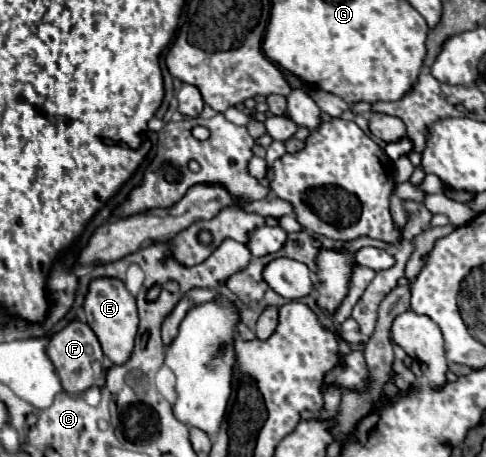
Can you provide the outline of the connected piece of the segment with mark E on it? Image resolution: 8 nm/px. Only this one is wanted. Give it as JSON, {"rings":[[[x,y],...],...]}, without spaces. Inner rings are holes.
{"rings":[[[99,277],[89,283],[87,295],[83,303],[86,313],[87,323],[97,335],[103,353],[115,363],[121,365],[131,357],[133,343],[135,343],[135,333],[138,331],[138,311],[136,299],[127,291],[125,283],[121,279],[113,277]]]}

